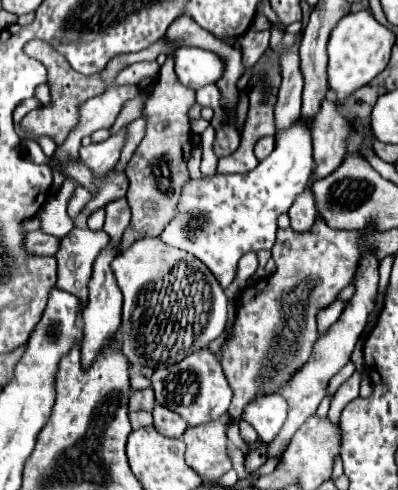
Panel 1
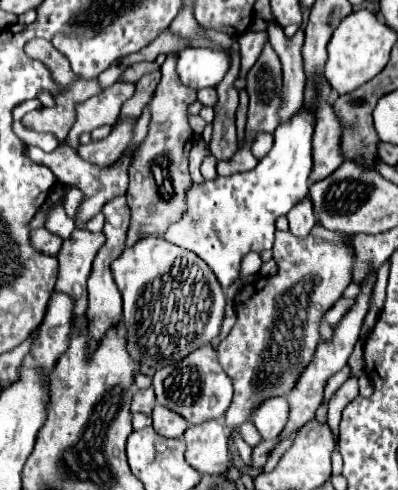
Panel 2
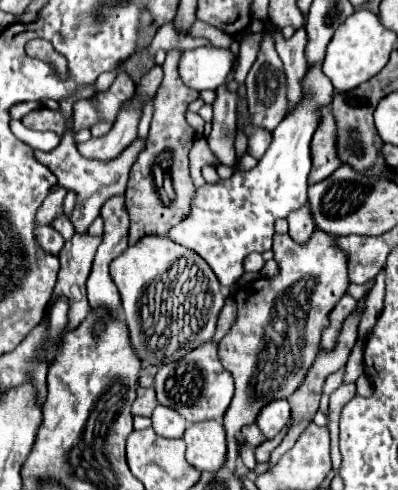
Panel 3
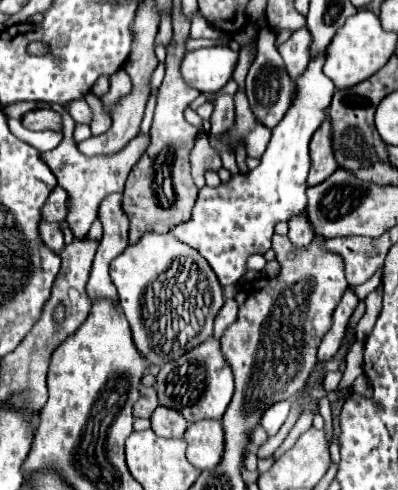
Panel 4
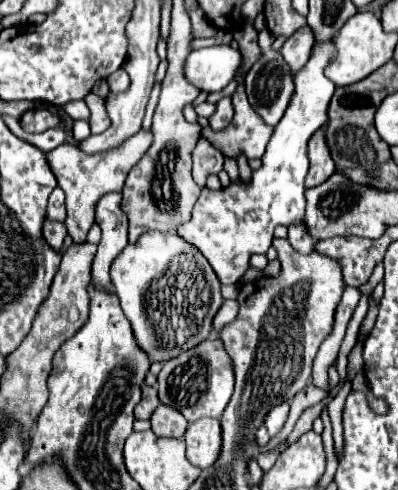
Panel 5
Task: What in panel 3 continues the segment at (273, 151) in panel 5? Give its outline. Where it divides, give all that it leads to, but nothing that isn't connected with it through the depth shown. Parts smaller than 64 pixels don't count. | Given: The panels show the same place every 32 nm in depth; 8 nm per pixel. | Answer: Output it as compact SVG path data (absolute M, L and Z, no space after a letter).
M312 64L302 80L300 104L296 104L296 108L276 126L270 148L258 166L248 172L238 170L228 180L198 188L190 216L168 232L174 242L196 250L210 264L222 288L240 280L244 274L244 258L248 254L262 254L272 248L276 220L286 218L288 212L306 204L308 172L312 166L310 140L320 124L320 108L330 104L332 94L332 82L322 74L322 64Z

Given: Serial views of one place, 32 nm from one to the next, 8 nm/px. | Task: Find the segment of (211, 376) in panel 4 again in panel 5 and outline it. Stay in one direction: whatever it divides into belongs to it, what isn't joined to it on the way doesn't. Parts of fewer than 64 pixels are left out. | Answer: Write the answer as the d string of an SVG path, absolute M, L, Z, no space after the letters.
M220 338L204 340L196 348L182 352L180 356L168 360L158 374L158 396L166 406L176 408L184 414L188 422L200 418L220 418L230 396L234 392L234 368L230 356L224 352Z

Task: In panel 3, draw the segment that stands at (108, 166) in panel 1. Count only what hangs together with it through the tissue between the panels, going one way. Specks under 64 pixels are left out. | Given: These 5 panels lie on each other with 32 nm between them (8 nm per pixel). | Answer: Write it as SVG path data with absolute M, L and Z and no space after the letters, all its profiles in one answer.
M134 94L128 98L112 124L112 130L100 138L90 138L88 142L78 144L78 152L86 158L98 158L98 160L110 160L116 158L132 140L138 136L138 122L142 116L142 98Z

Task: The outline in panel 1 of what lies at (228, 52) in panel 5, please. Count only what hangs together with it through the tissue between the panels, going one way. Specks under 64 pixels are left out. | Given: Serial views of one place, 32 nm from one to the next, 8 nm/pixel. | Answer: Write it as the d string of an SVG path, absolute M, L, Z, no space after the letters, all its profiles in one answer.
M182 46L172 56L176 60L178 80L192 90L198 90L208 84L216 84L226 68L222 56L204 48Z

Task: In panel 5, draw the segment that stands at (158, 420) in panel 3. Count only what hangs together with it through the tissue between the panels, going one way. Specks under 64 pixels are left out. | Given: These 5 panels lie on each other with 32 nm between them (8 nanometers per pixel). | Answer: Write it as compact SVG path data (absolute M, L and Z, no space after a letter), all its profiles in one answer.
M160 404L154 414L152 414L152 430L158 436L166 436L166 438L182 438L188 422L184 420L184 416L180 416L180 412L176 412L176 408L164 408L164 404Z

